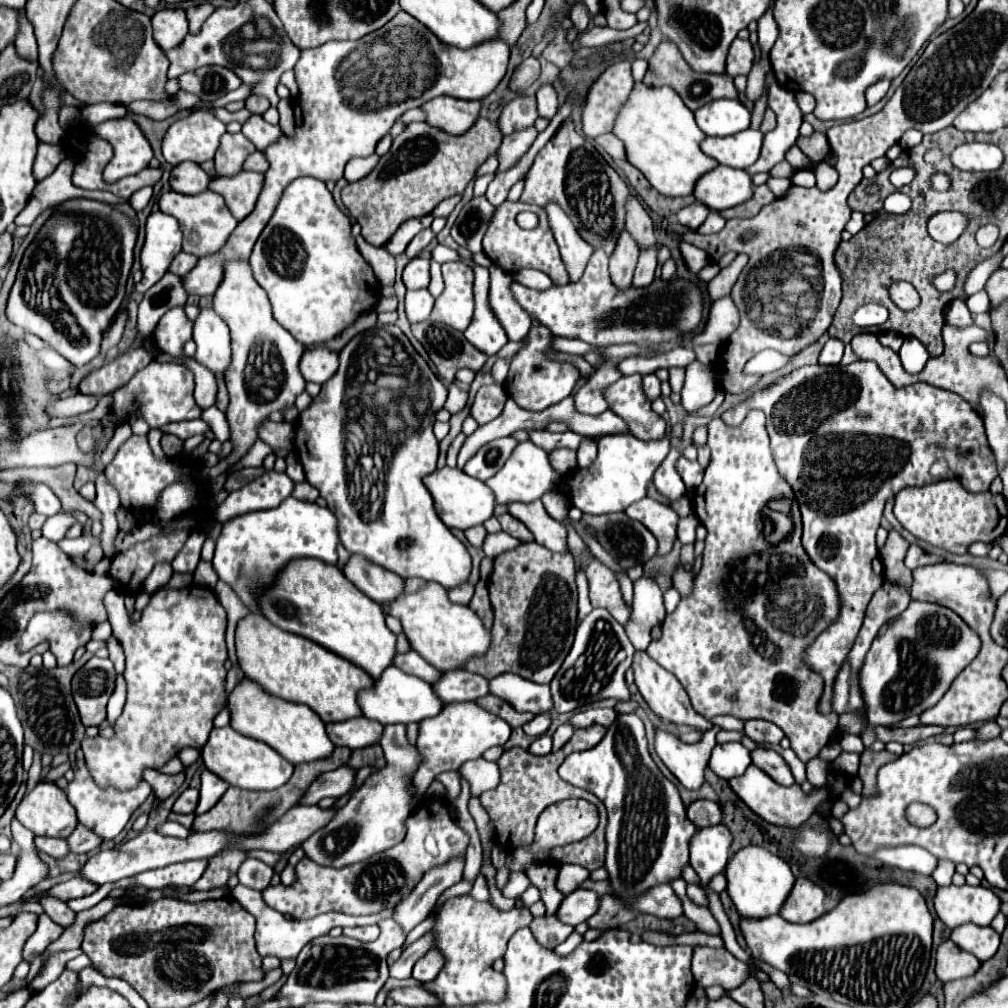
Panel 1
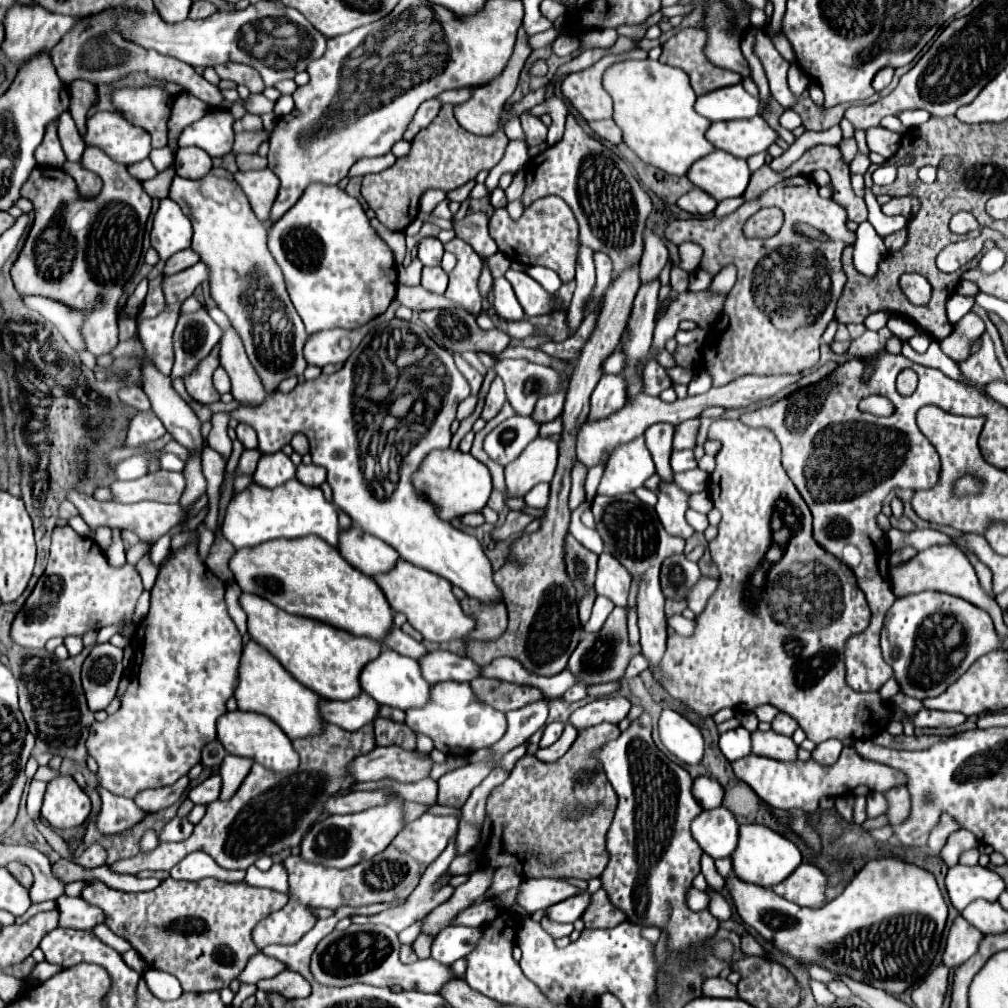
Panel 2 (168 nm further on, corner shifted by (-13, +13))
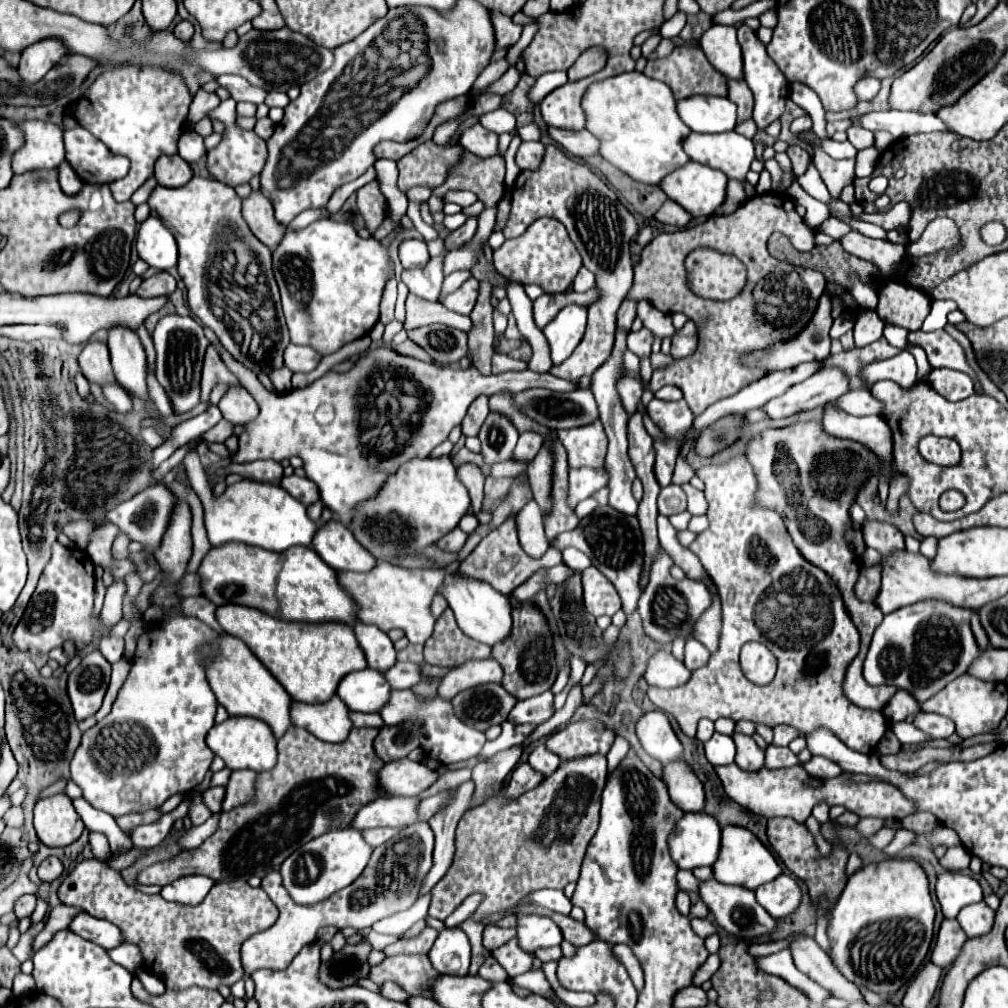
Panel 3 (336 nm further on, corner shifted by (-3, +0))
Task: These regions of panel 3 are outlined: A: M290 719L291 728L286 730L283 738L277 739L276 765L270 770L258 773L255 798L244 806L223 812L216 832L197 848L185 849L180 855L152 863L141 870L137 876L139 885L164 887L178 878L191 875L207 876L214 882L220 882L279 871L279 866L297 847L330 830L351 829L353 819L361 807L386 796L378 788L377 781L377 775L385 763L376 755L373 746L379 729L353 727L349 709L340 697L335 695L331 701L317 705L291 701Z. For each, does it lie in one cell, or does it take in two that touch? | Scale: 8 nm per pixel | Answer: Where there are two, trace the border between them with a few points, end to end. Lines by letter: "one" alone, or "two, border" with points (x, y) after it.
A: two, border (292, 725), (304, 727), (320, 739), (331, 742), (344, 739), (353, 727)

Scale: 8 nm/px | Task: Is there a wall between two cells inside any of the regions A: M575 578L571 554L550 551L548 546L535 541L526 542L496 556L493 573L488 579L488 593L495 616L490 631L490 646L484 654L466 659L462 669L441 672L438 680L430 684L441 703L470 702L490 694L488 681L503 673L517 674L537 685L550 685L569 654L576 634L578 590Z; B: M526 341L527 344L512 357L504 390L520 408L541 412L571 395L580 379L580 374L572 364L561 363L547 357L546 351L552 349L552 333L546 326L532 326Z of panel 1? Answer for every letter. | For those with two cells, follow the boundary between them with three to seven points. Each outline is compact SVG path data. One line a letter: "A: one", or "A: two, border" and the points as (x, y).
A: two, border (461, 669), (478, 673), (487, 681)
B: one

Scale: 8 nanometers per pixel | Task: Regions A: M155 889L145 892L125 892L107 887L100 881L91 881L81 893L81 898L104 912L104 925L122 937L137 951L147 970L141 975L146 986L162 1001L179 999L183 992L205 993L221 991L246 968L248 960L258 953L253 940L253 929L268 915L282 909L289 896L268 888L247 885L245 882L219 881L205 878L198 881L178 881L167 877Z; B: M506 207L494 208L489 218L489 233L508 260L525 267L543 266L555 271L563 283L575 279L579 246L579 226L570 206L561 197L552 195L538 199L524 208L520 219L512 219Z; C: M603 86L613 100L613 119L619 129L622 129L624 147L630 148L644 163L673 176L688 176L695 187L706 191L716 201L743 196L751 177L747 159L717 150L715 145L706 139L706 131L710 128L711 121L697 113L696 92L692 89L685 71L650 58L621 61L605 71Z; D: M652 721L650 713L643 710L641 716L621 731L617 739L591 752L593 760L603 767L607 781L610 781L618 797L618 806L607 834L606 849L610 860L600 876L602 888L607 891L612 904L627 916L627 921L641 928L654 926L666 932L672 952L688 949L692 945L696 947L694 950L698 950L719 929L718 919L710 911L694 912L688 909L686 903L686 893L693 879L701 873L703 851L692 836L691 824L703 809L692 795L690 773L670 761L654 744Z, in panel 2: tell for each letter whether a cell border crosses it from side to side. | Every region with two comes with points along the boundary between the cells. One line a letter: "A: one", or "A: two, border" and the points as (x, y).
A: two, border (147, 968), (150, 967), (169, 972), (177, 980), (183, 991)
B: one
C: two, border (717, 150), (696, 160), (689, 167), (687, 175)
D: one

